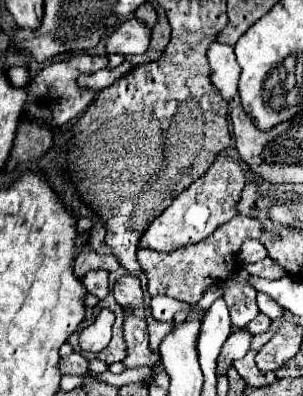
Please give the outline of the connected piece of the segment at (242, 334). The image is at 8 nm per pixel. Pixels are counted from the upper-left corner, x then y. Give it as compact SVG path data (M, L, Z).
M233 329L231 337L225 341L221 349L219 363L217 363L217 377L227 375L231 363L249 351L249 343L251 343L251 333L247 329Z

